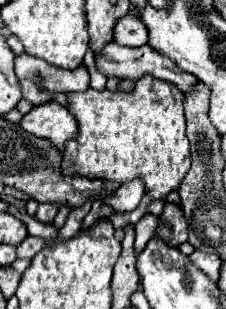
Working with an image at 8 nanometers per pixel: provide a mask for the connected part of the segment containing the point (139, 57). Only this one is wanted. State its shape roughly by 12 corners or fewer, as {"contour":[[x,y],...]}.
{"contour":[[114,40],[94,56],[104,76],[138,80],[152,74],[182,92],[198,78],[154,48]]}

